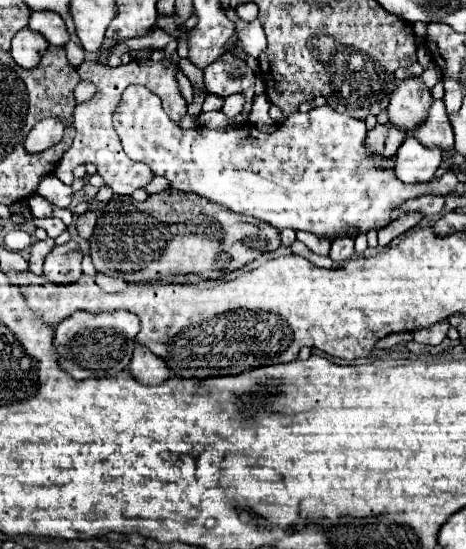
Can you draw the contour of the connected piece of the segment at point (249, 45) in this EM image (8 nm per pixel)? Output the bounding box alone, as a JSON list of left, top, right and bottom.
[236,21,266,59]

